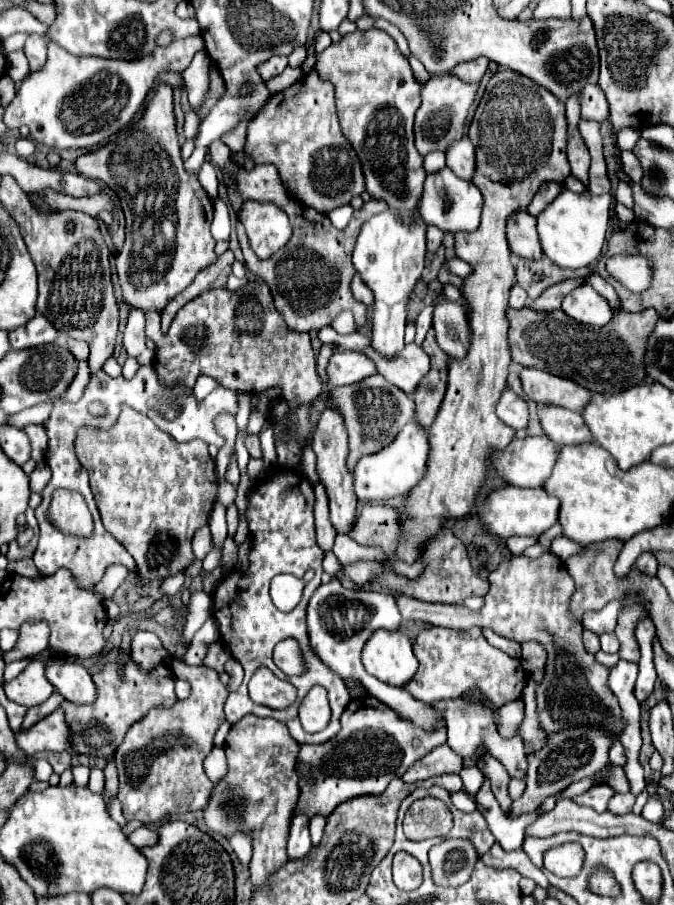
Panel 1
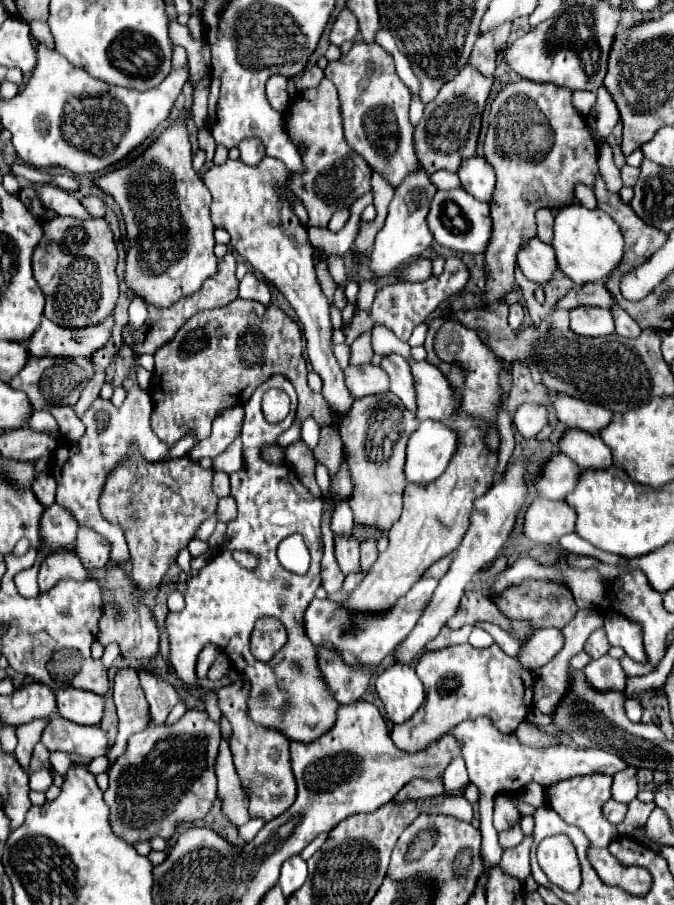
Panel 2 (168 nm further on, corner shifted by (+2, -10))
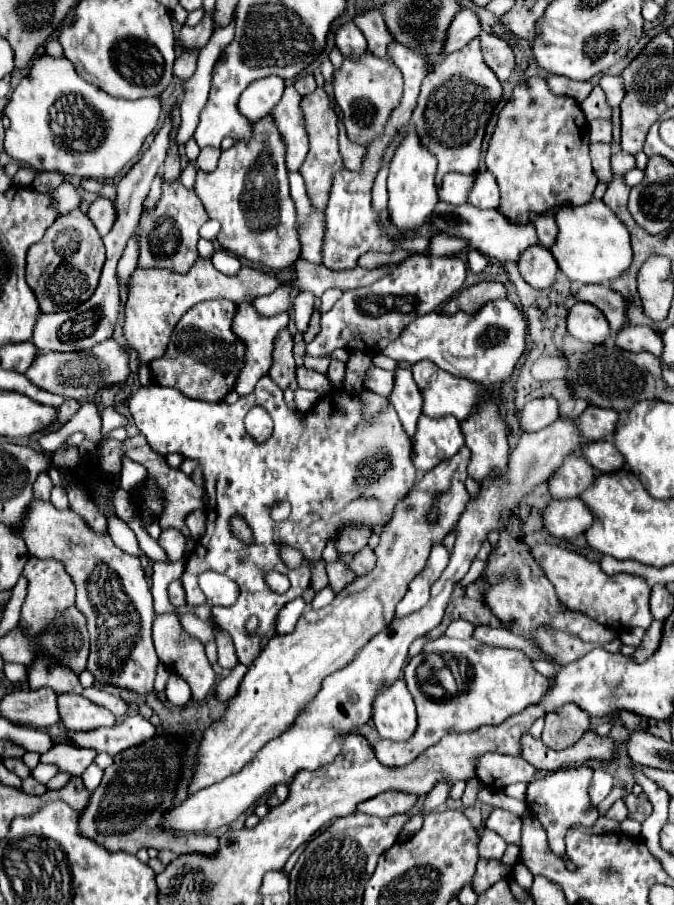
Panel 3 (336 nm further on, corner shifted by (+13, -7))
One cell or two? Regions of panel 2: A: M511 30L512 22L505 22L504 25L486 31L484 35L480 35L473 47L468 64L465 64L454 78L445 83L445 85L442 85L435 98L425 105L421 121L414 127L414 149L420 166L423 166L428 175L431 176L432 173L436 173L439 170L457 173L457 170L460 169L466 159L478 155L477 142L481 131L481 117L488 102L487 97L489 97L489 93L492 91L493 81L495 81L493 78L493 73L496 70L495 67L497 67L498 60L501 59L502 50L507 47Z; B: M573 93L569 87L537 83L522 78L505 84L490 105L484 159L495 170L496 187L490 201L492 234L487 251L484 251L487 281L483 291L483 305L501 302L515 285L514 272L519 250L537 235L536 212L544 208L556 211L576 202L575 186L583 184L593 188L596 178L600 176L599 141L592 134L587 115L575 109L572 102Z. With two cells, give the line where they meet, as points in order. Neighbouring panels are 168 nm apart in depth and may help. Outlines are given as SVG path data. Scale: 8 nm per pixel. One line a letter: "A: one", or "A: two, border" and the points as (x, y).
A: two, border (468, 64), (471, 63), (483, 74), (492, 76)
B: one

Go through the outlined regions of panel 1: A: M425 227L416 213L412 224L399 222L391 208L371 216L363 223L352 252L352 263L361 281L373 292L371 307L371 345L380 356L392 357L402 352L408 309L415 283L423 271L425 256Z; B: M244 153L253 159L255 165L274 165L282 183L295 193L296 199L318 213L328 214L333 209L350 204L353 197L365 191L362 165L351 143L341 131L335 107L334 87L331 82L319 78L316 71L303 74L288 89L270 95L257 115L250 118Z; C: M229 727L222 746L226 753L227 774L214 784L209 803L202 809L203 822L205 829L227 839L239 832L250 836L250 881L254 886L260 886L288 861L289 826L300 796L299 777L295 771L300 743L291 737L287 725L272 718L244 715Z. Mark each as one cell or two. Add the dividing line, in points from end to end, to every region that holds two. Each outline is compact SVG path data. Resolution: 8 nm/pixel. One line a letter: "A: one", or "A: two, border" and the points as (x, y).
A: one
B: one
C: one

